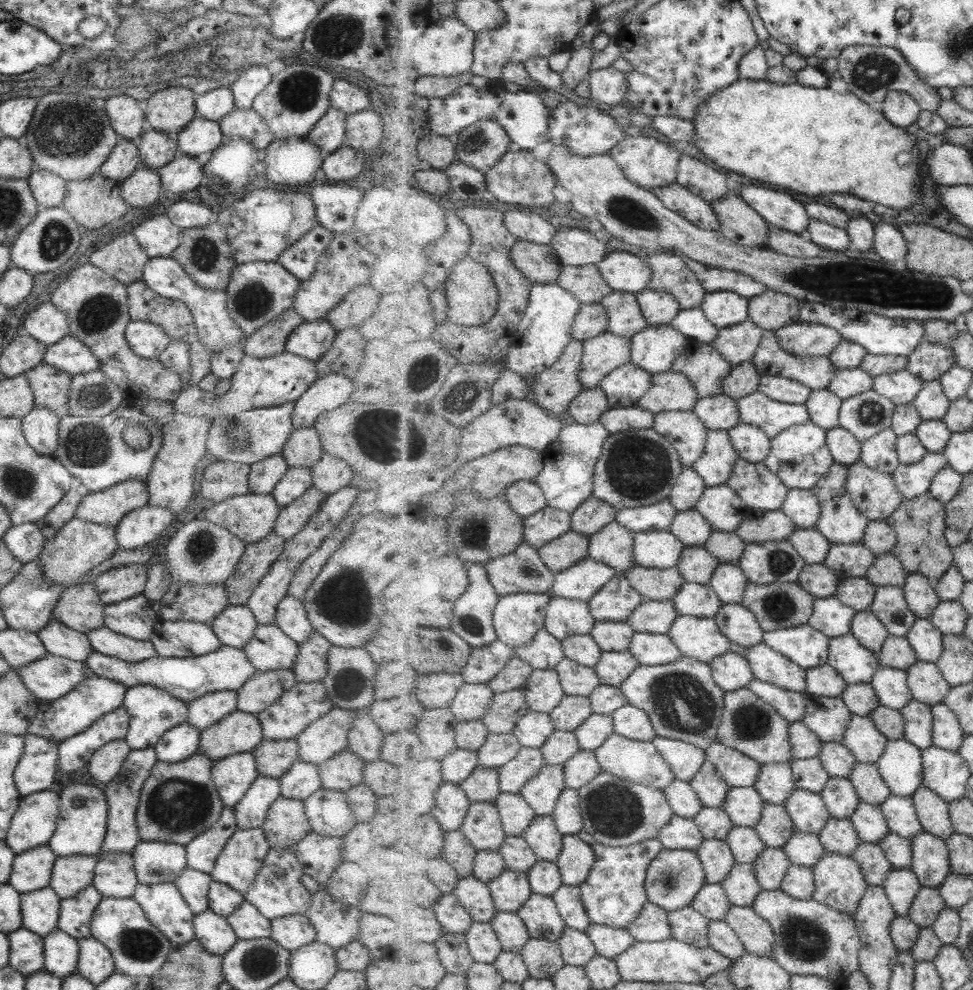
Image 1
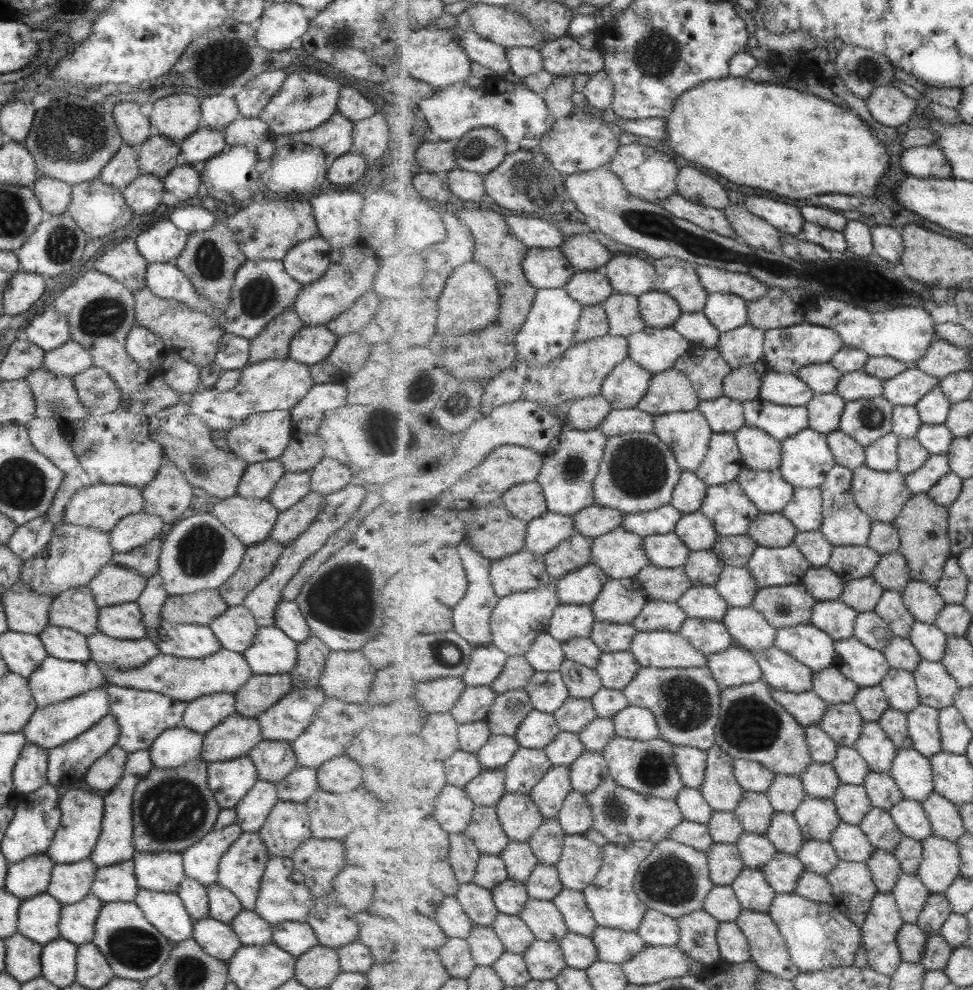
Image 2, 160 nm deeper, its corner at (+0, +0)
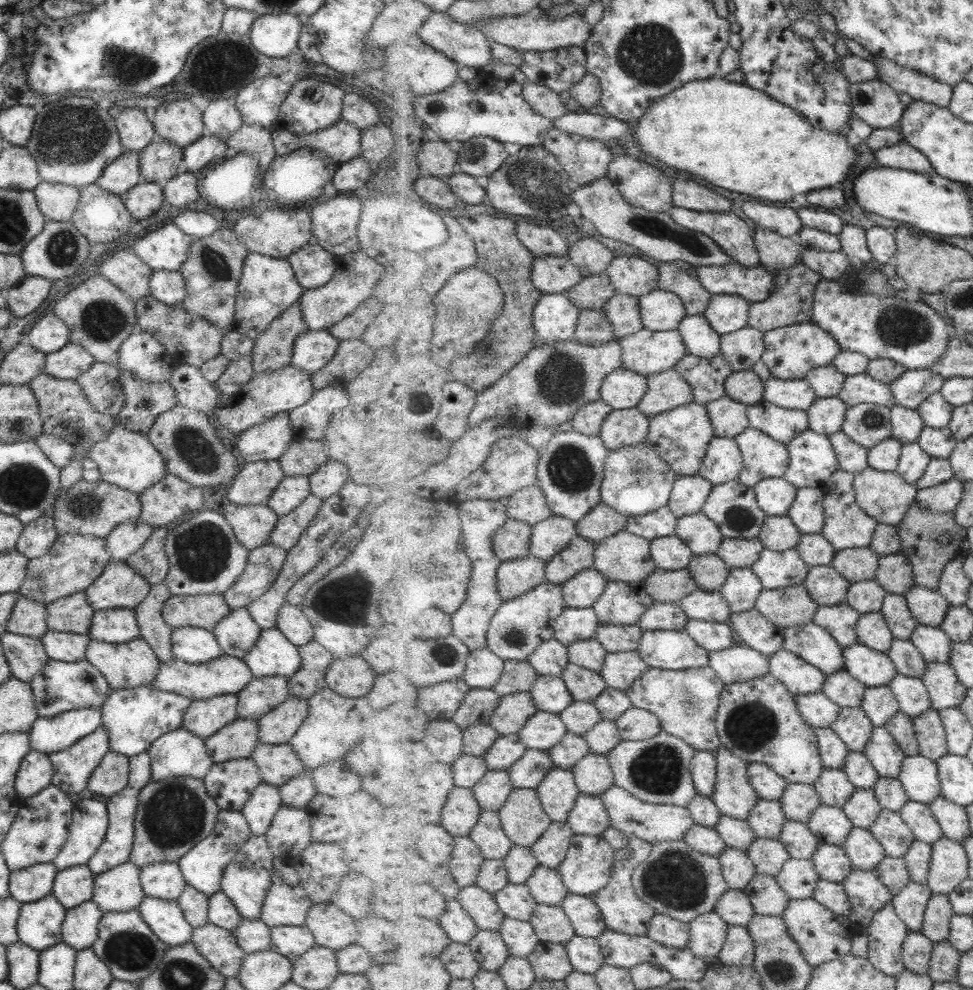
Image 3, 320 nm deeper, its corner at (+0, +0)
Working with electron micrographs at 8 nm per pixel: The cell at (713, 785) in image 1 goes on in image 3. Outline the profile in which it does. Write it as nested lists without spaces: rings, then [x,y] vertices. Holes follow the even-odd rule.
[[[724,744],[715,753],[718,777],[711,798],[725,815],[747,821],[760,799],[748,775],[749,762]]]

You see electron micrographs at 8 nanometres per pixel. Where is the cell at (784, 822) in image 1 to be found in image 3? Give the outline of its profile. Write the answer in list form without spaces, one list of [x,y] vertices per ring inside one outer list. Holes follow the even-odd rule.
[[[788,819],[779,840],[783,841],[793,858],[809,860],[820,847],[820,837],[804,822]]]

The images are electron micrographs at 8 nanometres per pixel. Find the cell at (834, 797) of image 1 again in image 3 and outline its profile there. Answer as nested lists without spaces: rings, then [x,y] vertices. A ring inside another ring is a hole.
[[[857,788],[844,811],[852,820],[854,826],[870,829],[882,811],[880,801],[877,800],[874,789]]]

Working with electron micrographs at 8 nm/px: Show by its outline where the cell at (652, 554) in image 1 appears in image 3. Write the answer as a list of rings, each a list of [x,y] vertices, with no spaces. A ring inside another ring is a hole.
[[[676,534],[653,539],[652,555],[657,568],[669,571],[688,569],[695,556],[692,548]]]

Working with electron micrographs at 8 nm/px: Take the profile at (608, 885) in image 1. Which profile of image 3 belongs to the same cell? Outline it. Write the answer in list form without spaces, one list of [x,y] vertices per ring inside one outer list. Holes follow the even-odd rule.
[[[630,838],[630,844],[622,850],[616,850],[616,862],[612,868],[612,879],[608,886],[593,896],[593,900],[599,905],[601,916],[610,930],[628,933],[629,935],[646,936],[649,924],[656,916],[656,911],[649,907],[641,897],[637,896],[632,876],[642,862],[645,862],[652,853],[653,844],[647,840]]]

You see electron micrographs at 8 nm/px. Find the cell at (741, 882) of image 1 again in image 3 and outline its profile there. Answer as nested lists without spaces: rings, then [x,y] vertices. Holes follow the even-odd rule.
[[[758,872],[743,891],[752,900],[756,914],[783,917],[789,907],[791,898],[774,875]]]

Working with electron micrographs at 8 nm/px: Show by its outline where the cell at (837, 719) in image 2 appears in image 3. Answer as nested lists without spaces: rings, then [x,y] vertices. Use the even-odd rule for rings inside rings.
[[[841,707],[840,716],[830,727],[845,741],[850,751],[863,753],[875,726],[862,707]]]

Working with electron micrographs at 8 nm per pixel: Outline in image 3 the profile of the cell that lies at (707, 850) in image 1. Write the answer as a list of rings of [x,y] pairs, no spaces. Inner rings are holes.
[[[725,848],[721,853],[720,861],[730,888],[743,891],[758,873],[753,859],[745,851],[737,848]]]

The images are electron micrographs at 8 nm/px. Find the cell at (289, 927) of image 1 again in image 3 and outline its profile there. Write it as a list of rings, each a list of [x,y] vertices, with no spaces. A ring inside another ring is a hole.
[[[277,926],[270,928],[269,951],[287,958],[291,963],[313,946],[314,941],[311,932],[305,926]]]

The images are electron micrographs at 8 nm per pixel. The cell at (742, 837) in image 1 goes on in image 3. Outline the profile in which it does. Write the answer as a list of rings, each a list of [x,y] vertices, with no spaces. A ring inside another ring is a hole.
[[[757,838],[747,854],[753,859],[756,871],[776,876],[792,857],[786,844],[779,839]]]

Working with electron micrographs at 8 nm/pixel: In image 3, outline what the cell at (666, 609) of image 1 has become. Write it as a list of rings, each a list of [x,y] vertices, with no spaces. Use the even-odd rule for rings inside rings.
[[[656,602],[641,617],[639,625],[645,631],[660,631],[661,629],[685,631],[689,619],[690,617],[680,604]]]

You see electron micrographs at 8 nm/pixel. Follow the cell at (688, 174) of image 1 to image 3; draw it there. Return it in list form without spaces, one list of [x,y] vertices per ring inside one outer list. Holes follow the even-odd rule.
[[[682,175],[674,181],[674,206],[681,206],[697,212],[729,212],[731,200],[719,194],[715,188],[706,188],[697,181],[687,180]]]

